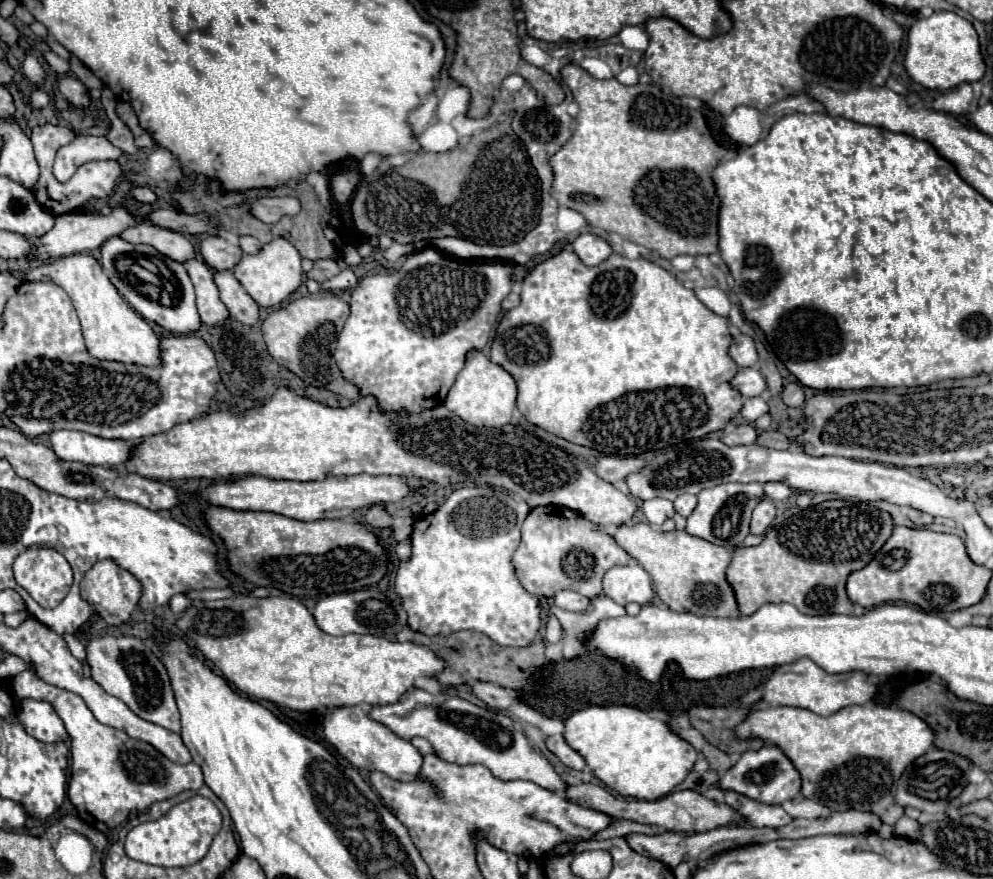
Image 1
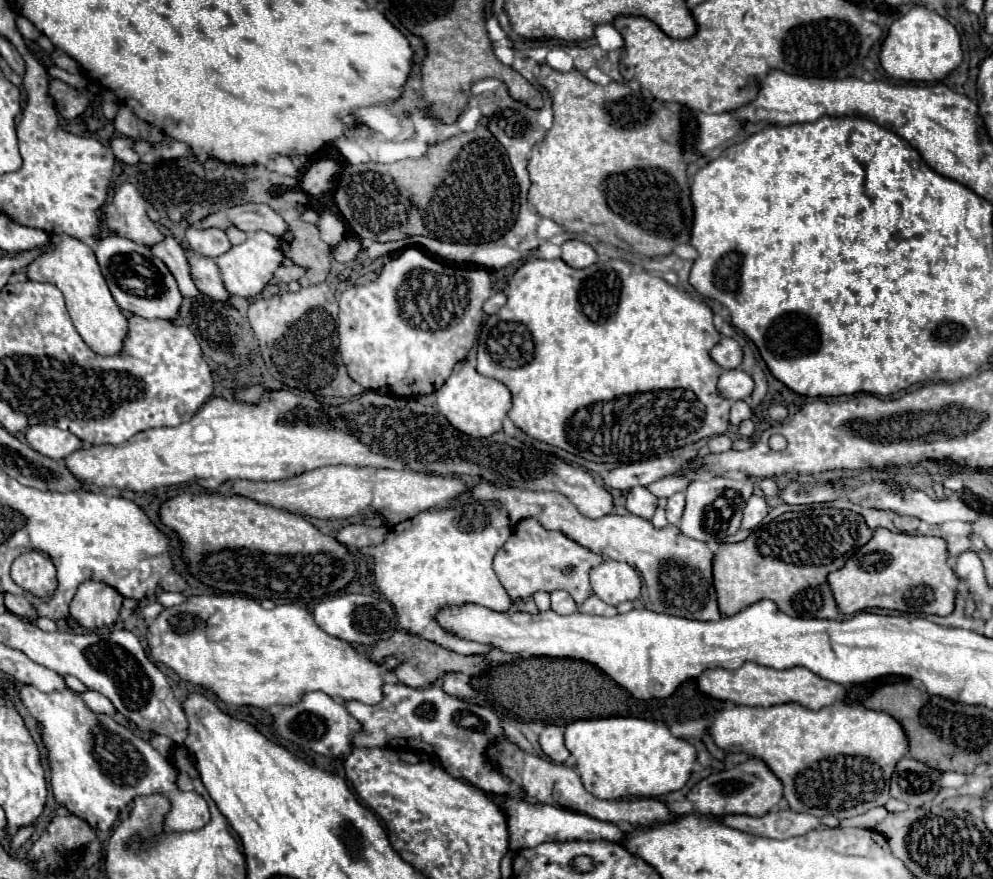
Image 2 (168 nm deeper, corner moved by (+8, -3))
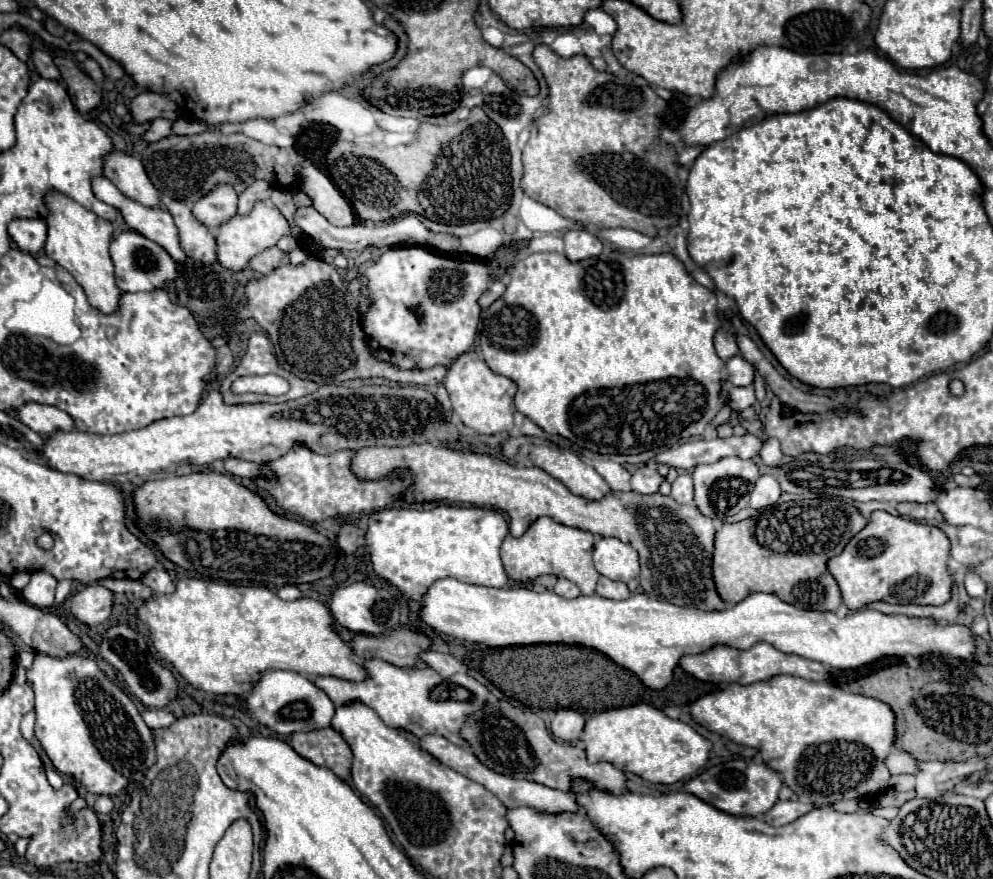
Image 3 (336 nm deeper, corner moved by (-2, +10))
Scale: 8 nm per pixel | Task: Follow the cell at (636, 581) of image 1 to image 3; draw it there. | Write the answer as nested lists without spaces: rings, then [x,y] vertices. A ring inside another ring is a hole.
[[[598,538],[594,546],[596,570],[616,582],[630,582],[640,576],[638,552],[618,538]]]

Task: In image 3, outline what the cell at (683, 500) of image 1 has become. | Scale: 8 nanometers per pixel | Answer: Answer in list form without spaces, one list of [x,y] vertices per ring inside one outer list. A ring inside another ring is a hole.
[[[680,474],[676,482],[672,484],[672,494],[670,494],[678,504],[692,504],[694,498],[694,488],[692,488],[692,476],[690,474]]]

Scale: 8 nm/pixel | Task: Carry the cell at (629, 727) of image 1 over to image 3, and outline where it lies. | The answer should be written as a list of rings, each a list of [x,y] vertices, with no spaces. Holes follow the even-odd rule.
[[[634,704],[588,716],[584,742],[590,764],[604,760],[654,784],[674,784],[694,776],[706,764],[712,748],[712,742],[702,738],[692,726],[668,718],[650,704]]]

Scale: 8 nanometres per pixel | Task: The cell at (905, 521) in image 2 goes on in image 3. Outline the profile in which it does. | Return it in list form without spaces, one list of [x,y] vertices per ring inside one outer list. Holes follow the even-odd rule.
[[[902,502],[896,506],[900,516],[904,518],[912,518],[912,520],[922,520],[926,516],[926,506],[924,504],[908,504],[908,502]]]

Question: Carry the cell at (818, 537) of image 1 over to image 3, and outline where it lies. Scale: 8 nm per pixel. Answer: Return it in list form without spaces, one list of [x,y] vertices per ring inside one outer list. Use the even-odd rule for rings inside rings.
[[[840,498],[784,502],[762,510],[754,518],[724,524],[714,540],[712,572],[716,590],[728,604],[738,604],[754,592],[772,592],[796,608],[836,612],[842,594],[826,564],[866,524],[868,520],[860,510]]]

